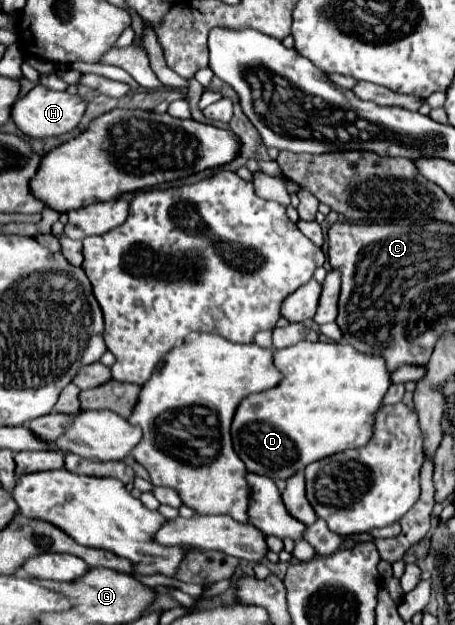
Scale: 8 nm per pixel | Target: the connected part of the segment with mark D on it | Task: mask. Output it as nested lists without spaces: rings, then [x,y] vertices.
[[[299,342],[275,352],[275,366],[283,372],[283,380],[265,392],[257,392],[241,400],[237,406],[231,436],[237,456],[249,472],[287,480],[295,472],[305,470],[313,460],[327,458],[347,448],[361,448],[373,438],[375,414],[383,406],[383,394],[391,386],[389,370],[381,356],[355,352],[351,344],[337,342]]]

